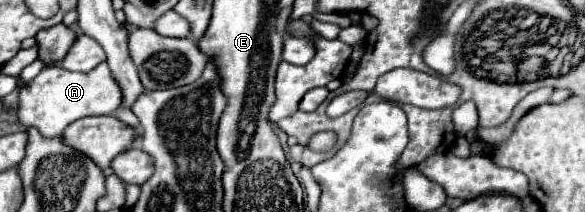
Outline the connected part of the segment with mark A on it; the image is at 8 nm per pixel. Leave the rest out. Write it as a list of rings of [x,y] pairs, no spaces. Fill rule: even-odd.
[[[101,62],[99,68],[93,68],[91,72],[69,72],[47,66],[29,84],[23,84],[19,92],[19,122],[27,128],[39,128],[43,136],[59,136],[71,122],[85,116],[113,114],[123,100],[121,88],[107,62]]]

